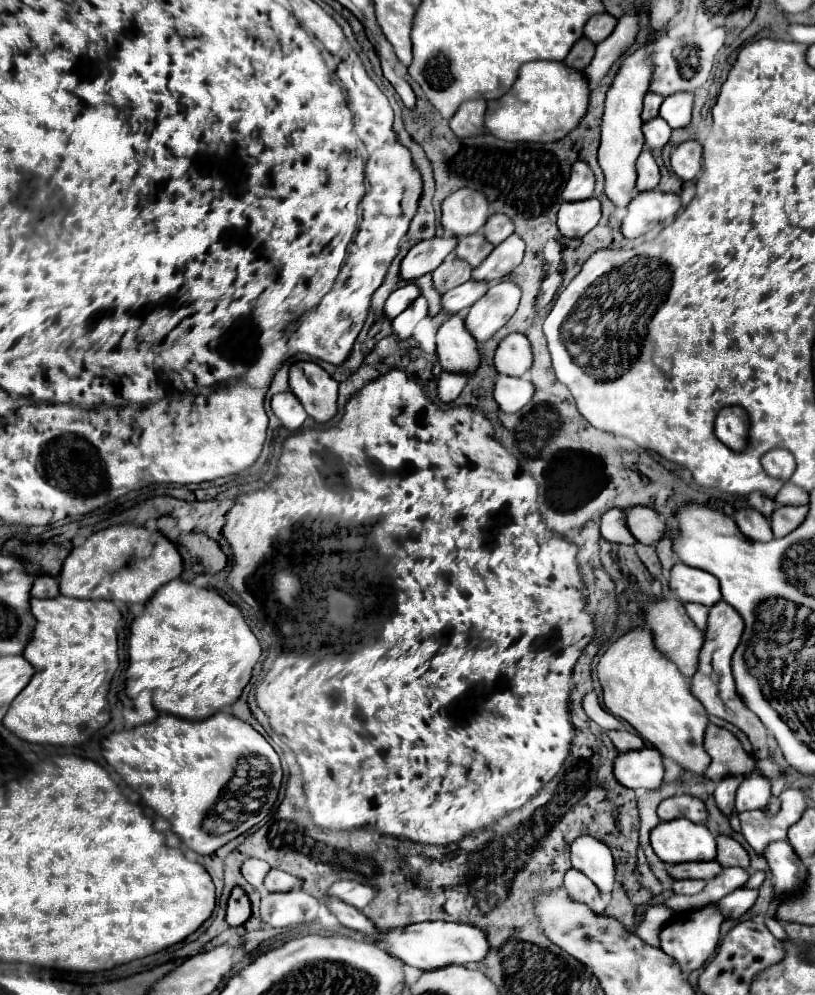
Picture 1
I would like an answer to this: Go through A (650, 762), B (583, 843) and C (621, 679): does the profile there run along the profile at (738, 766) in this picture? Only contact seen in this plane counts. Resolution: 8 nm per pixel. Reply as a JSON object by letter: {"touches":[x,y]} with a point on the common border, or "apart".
{"A":"apart","B":"apart","C":{"touches":[704,749]}}

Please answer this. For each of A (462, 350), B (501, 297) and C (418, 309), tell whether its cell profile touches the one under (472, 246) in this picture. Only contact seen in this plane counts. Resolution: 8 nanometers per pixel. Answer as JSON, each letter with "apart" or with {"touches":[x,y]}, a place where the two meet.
{"A":"apart","B":"apart","C":"apart"}

